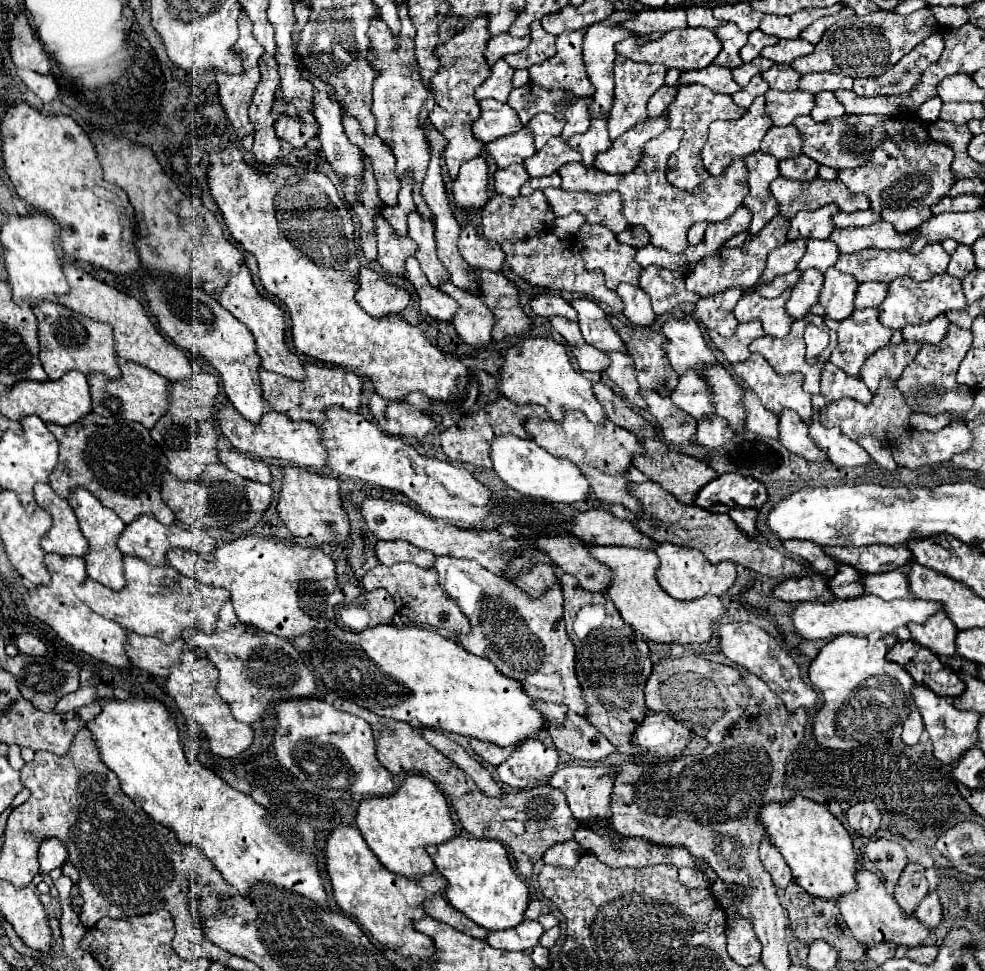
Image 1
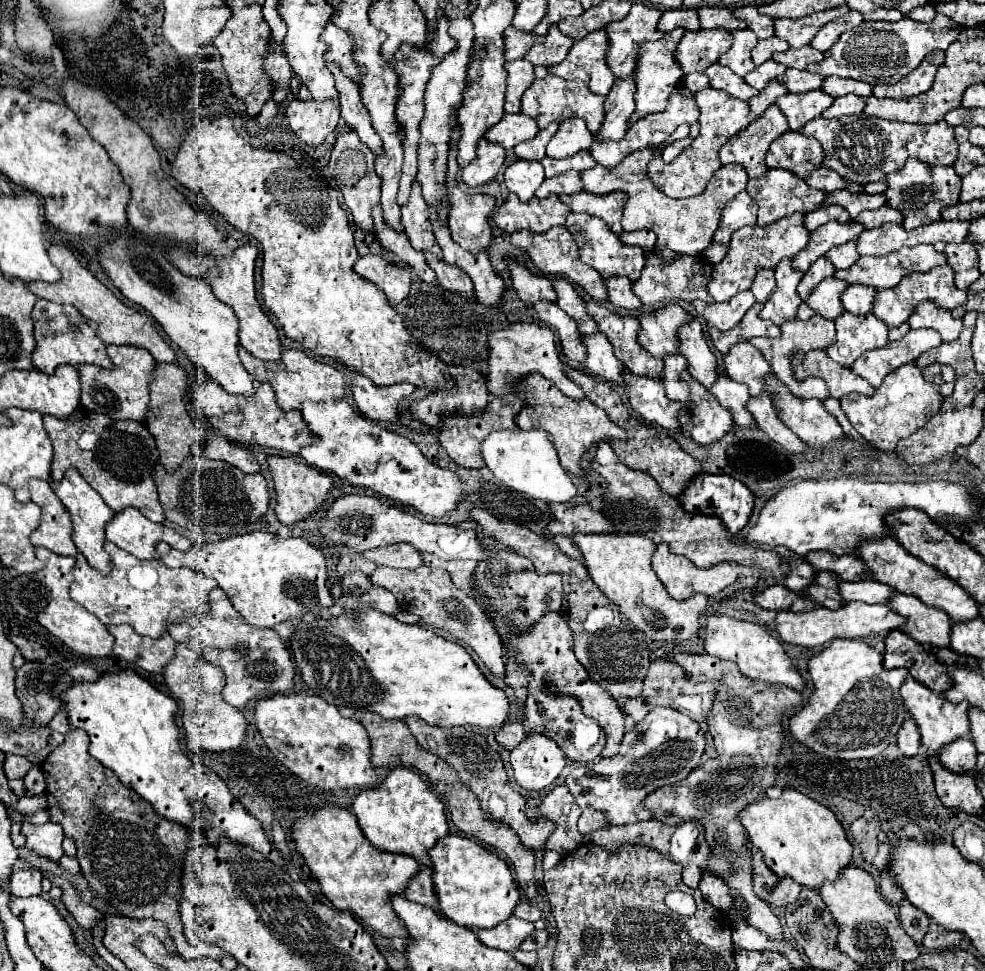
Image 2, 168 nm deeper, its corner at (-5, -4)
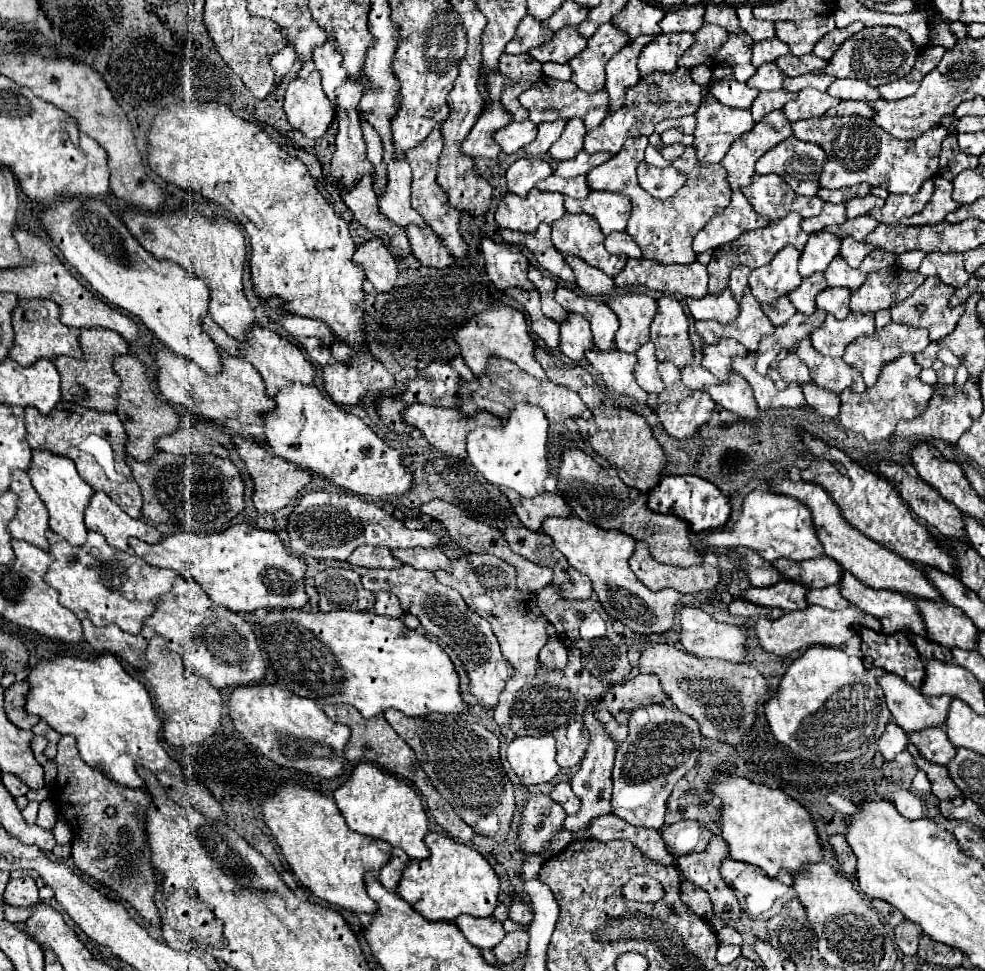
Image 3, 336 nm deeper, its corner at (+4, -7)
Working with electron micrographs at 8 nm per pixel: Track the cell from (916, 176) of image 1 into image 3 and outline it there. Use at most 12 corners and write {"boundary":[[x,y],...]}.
{"boundary":[[934,179],[934,195],[922,213],[902,225],[936,225],[960,205],[952,199],[952,181]]}

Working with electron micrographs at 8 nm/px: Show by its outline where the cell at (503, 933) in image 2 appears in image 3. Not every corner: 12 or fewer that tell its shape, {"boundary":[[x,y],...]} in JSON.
{"boundary":[[458,915],[456,925],[478,949],[492,949],[506,935],[494,917]]}

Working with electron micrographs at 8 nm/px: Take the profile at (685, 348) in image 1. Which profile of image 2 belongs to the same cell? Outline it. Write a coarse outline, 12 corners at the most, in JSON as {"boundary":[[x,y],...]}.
{"boundary":[[679,304],[643,314],[639,344],[657,358],[679,352]]}

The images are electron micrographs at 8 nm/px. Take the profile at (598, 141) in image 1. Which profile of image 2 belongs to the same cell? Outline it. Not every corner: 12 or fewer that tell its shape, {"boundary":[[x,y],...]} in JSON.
{"boundary":[[633,76],[615,80],[595,142],[623,140],[635,110]]}

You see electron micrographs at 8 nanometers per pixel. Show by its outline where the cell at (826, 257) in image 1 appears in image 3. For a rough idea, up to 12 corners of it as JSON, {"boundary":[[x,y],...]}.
{"boundary":[[850,237],[842,241],[840,255],[850,267],[860,261],[876,247],[870,243],[858,243]]}

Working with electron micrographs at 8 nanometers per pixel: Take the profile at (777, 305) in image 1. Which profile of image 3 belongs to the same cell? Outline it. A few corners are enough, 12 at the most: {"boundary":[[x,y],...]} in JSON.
{"boundary":[[784,247],[752,269],[748,285],[760,303],[796,289],[798,249]]}

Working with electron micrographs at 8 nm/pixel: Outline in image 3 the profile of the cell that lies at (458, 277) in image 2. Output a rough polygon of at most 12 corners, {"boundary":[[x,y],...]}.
{"boundary":[[430,227],[406,229],[412,253],[422,265],[446,267],[454,261]]}

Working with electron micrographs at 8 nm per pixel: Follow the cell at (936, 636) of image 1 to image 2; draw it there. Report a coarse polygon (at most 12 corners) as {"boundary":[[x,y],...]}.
{"boundary":[[919,598],[889,604],[909,618],[903,632],[937,648],[951,646],[951,618]]}

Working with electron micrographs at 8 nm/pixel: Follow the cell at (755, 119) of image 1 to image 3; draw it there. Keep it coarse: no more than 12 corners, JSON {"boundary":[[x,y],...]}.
{"boundary":[[782,111],[740,135],[720,161],[732,189],[750,185],[754,163],[792,135]]}

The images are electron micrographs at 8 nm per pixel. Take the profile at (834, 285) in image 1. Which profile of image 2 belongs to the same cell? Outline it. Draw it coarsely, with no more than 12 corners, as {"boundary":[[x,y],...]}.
{"boundary":[[831,276],[815,288],[809,304],[827,320],[845,312],[847,282]]}

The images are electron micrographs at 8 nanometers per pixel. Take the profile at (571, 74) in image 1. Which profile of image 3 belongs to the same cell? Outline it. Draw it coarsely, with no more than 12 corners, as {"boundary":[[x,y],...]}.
{"boundary":[[612,23],[570,59],[572,81],[588,93],[604,89],[606,63],[626,45]]}

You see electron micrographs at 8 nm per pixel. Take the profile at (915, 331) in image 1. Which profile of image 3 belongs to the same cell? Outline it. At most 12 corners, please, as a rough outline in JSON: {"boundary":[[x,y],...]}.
{"boundary":[[928,277],[890,307],[892,321],[930,331],[942,341],[956,329],[964,303],[956,289]]}

